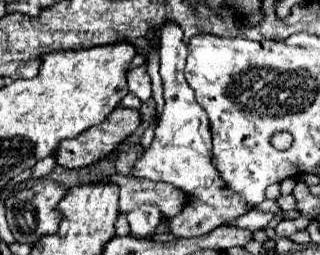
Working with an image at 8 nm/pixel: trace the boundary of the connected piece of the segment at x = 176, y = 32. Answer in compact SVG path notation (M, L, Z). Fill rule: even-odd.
M168 22L160 36L160 76L164 84L164 110L160 116L160 122L154 130L154 142L144 152L144 158L136 162L136 174L134 178L146 178L146 180L164 180L180 188L188 200L184 210L168 218L168 230L174 238L192 238L192 236L204 236L212 232L218 226L224 226L238 216L250 212L254 206L244 202L240 194L232 194L228 186L224 186L224 180L220 174L216 174L216 166L212 166L212 134L208 126L208 116L204 114L204 108L194 100L194 90L184 80L184 66L188 48L182 42L182 30L178 24Z

